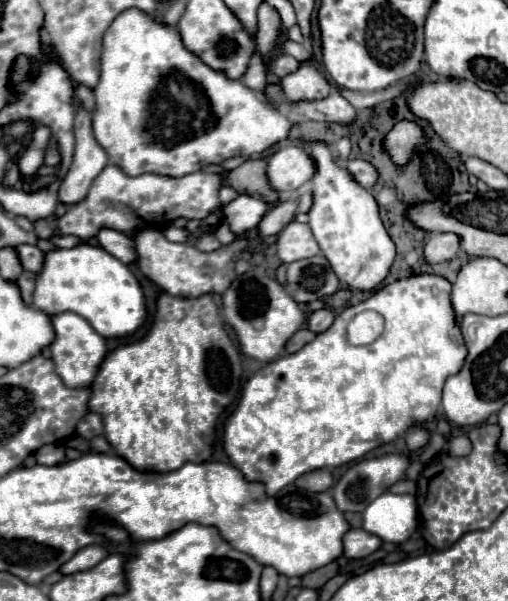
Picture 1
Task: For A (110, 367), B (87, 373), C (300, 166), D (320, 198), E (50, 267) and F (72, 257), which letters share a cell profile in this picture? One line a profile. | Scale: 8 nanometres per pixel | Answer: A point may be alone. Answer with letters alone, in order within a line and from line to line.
A
B
C
D
E F

